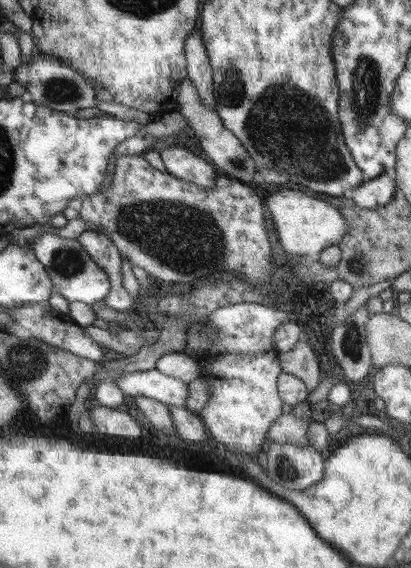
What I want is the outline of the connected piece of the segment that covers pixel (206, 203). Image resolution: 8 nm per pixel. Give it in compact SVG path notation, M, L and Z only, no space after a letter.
M120 154L113 163L111 182L98 193L83 197L79 216L88 223L100 225L103 234L115 243L122 258L166 283L192 284L223 271L239 273L252 284L266 284L272 279L272 249L268 231L264 229L260 195L256 195L252 185L246 187L232 177L218 175L214 185L205 188L170 172L162 173L150 166L143 155Z

